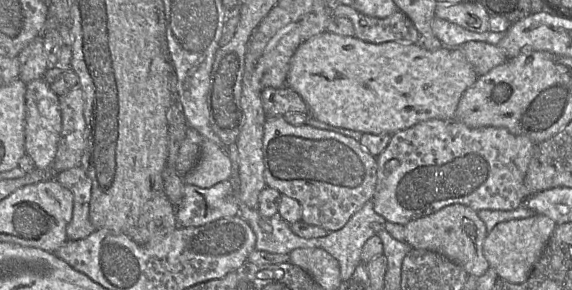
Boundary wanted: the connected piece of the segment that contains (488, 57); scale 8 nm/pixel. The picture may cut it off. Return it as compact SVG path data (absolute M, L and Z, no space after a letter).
M470 41L459 48L461 48L478 76L488 73L494 67L508 60L500 47L483 41Z

